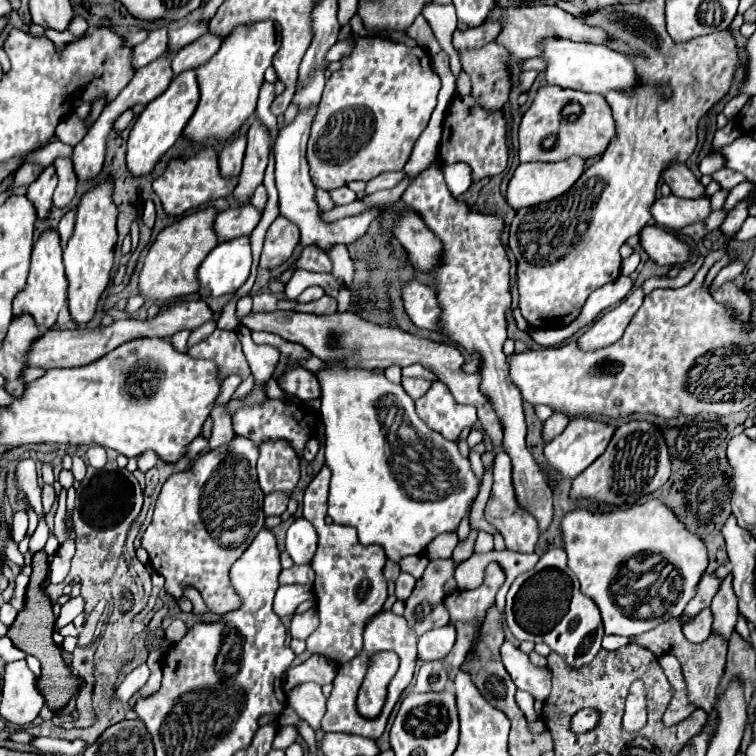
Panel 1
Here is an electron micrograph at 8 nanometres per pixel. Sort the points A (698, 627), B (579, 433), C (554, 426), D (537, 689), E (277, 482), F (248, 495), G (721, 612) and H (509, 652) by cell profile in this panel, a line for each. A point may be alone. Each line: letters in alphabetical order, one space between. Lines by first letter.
A
B
C
D H
E
F
G

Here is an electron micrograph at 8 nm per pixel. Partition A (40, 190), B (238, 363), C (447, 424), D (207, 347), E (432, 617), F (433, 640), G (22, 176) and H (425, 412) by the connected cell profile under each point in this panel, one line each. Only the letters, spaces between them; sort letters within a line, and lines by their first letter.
A
B D
C H
E
F
G

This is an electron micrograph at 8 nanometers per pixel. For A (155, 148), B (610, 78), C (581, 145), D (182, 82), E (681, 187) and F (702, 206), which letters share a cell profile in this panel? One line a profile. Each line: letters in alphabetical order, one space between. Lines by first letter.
A D
B
C
E
F

